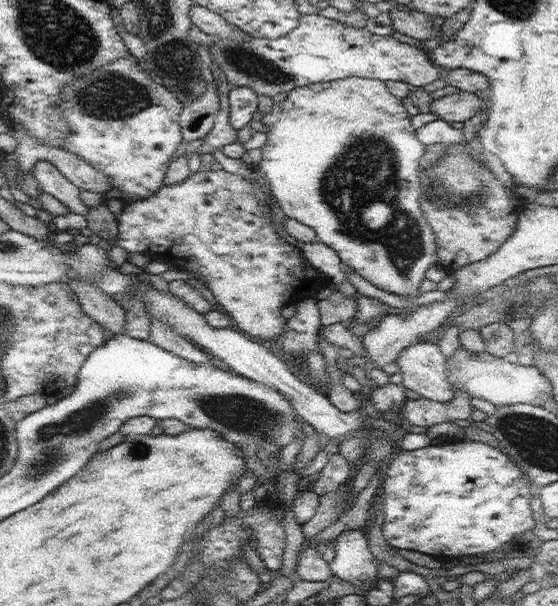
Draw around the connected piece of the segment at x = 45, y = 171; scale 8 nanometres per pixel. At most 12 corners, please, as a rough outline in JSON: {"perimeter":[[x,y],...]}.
{"perimeter":[[49,161],[32,168],[40,189],[88,214],[80,189]]}

